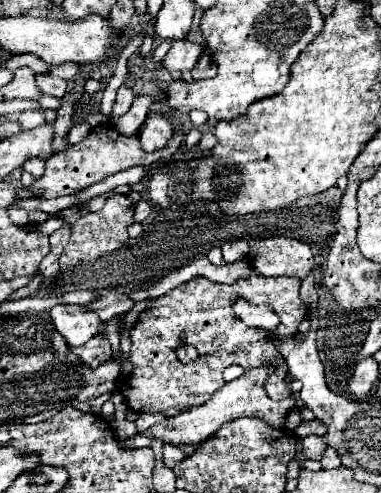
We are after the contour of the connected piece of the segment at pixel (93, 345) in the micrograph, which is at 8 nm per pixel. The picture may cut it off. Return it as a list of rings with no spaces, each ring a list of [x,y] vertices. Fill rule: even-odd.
[[[96,335],[92,337],[86,345],[82,347],[74,347],[70,349],[72,353],[76,353],[80,357],[80,361],[90,367],[90,369],[96,369],[98,365],[102,365],[104,361],[108,361],[112,357],[112,349],[110,349],[110,343],[104,335]]]

